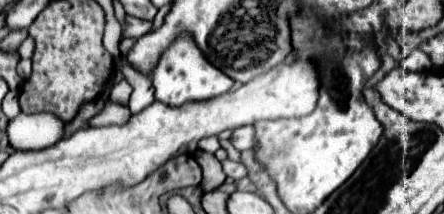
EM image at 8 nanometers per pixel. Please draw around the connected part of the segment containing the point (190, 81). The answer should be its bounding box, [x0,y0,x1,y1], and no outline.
[152,32,234,106]

